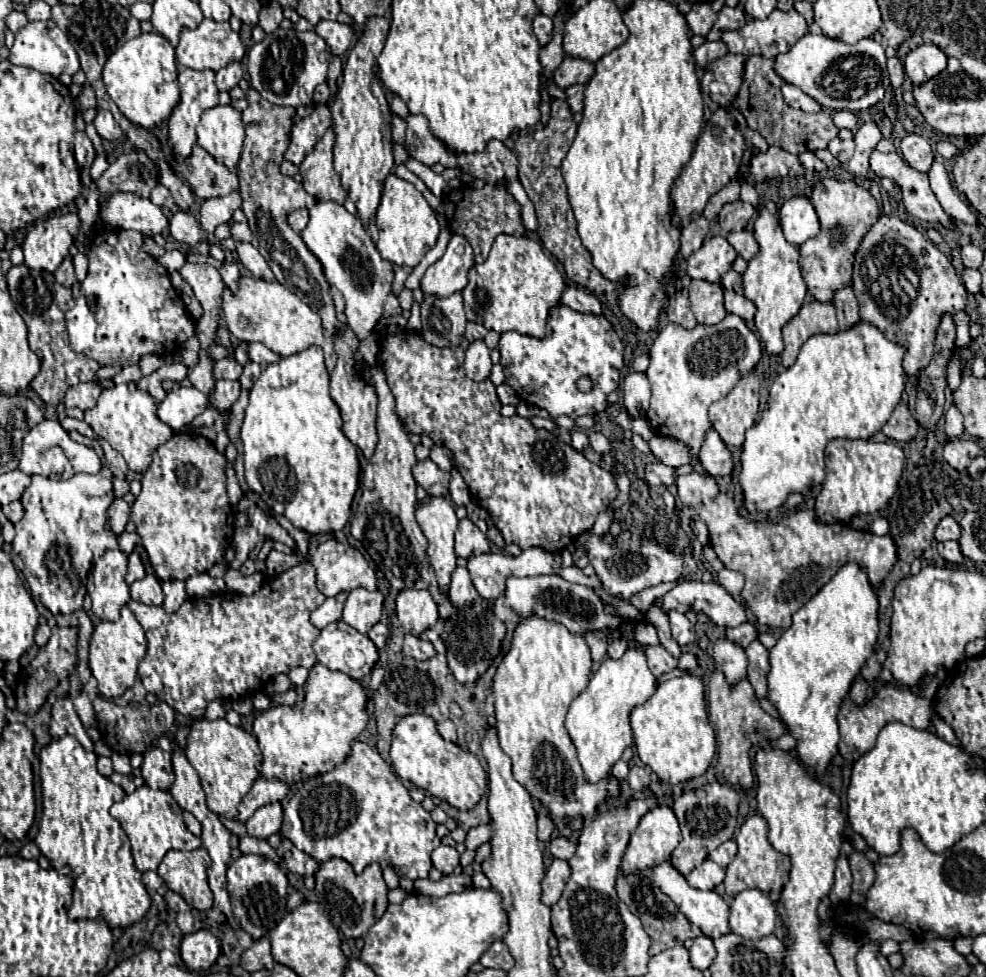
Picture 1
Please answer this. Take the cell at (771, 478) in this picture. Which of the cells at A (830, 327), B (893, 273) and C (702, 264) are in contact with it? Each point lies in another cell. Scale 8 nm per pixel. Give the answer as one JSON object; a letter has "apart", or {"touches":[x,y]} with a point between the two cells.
{"A":{"touches":[806,341]},"B":{"touches":[890,341]},"C":"apart"}

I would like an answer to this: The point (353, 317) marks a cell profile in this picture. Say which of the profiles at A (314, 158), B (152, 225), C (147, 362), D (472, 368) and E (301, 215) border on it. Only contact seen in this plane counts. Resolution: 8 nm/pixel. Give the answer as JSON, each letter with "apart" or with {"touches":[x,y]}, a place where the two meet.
{"A":{"touches":[330,200]},"B":"apart","C":"apart","D":"apart","E":{"touches":[307,221]}}

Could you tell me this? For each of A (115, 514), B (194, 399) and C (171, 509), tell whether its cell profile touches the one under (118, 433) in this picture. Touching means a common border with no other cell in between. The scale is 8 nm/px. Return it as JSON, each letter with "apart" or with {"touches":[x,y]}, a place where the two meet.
{"A":"apart","B":{"touches":[163,421]},"C":{"touches":[156,449]}}

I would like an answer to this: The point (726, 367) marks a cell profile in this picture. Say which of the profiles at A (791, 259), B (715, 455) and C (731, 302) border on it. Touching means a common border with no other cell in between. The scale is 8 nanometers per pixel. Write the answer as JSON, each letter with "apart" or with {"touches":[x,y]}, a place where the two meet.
{"A":{"touches":[759,338]},"B":{"touches":[703,443]},"C":{"touches":[738,315]}}

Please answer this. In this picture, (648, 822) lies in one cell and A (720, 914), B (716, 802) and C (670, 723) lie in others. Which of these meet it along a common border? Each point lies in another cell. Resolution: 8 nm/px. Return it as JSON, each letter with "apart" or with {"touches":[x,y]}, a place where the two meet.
{"A":{"touches":[660,863]},"B":{"touches":[680,831]},"C":"apart"}

